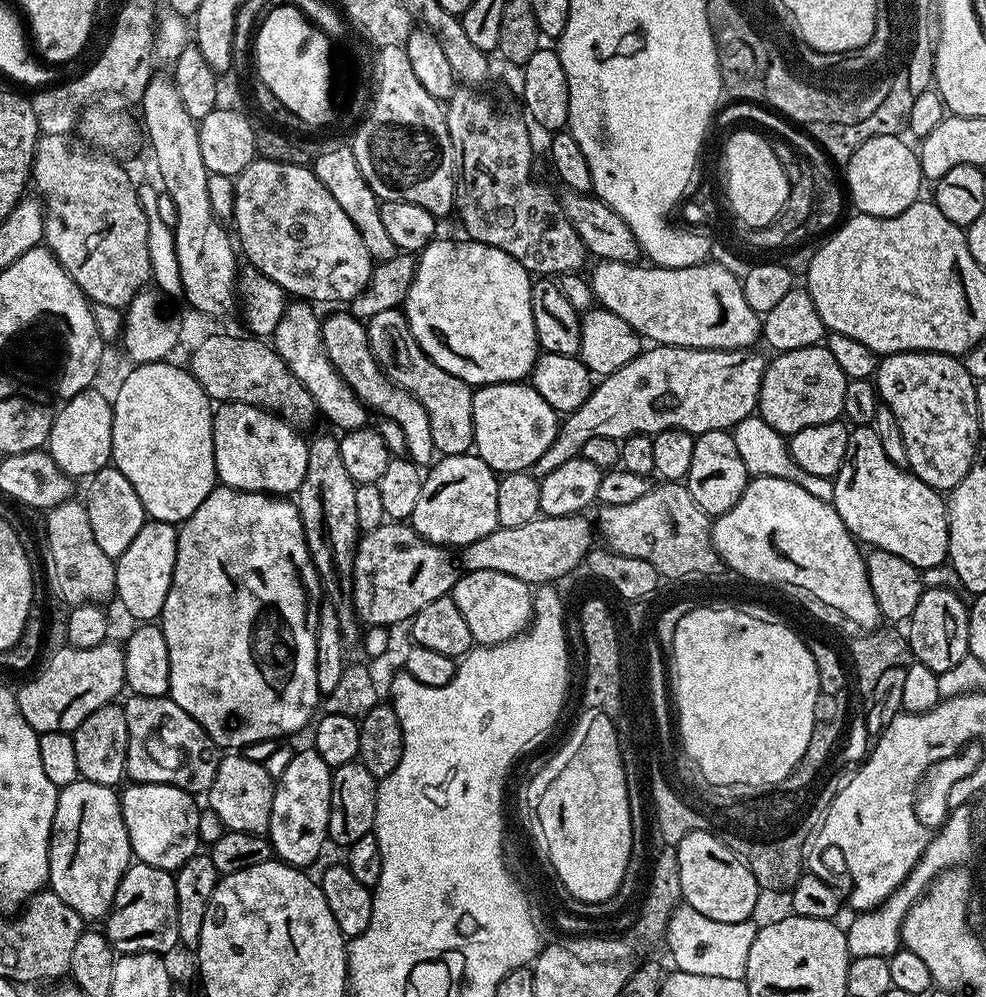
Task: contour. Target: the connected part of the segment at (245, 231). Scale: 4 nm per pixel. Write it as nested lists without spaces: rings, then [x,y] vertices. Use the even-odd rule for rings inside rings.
[[[259,157],[234,180],[235,198],[231,217],[236,220],[238,244],[248,255],[247,263],[266,278],[278,282],[285,293],[309,302],[315,300],[344,300],[350,302],[370,282],[374,267],[372,256],[358,234],[358,226],[350,222],[346,210],[334,202],[330,190],[323,186],[307,165],[280,163]]]

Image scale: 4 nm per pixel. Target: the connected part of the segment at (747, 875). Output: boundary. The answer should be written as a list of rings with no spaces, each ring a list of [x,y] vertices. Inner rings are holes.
[[[707,830],[686,834],[675,845],[681,863],[683,903],[715,922],[742,922],[753,919],[752,911],[760,900],[762,889],[747,863]]]

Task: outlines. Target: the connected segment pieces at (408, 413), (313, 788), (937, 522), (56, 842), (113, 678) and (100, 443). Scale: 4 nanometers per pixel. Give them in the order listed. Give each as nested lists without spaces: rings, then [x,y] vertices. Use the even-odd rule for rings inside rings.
[[[351,311],[336,312],[333,316],[323,317],[320,324],[320,333],[328,351],[328,357],[342,374],[343,380],[354,390],[354,394],[364,404],[365,409],[381,412],[379,415],[386,420],[398,422],[402,426],[402,434],[406,434],[408,443],[408,456],[421,466],[433,463],[436,447],[434,438],[430,434],[430,418],[412,393],[400,388],[380,368],[379,362],[374,358],[368,341],[368,330],[363,320],[357,320]]]
[[[307,747],[301,752],[293,751],[290,766],[286,766],[286,770],[282,770],[282,774],[275,781],[270,806],[270,822],[266,833],[268,840],[272,843],[273,853],[284,863],[301,870],[307,869],[309,867],[307,864],[314,863],[319,858],[324,844],[329,843],[328,823],[330,822],[330,794],[332,793],[333,769],[326,762],[322,762],[322,754],[318,754],[315,747]]]
[[[872,426],[853,427],[849,431],[846,458],[831,483],[834,486],[834,498],[830,503],[861,545],[898,554],[898,558],[906,558],[906,562],[921,570],[941,567],[947,561],[948,506],[945,497],[930,485],[923,484],[912,471],[886,458],[878,434]]]
[[[81,778],[59,789],[52,823],[52,841],[48,847],[48,884],[50,890],[58,894],[66,906],[70,906],[70,910],[74,910],[86,922],[103,921],[112,909],[118,882],[122,882],[122,874],[126,874],[133,860],[130,834],[126,834],[126,822],[122,818],[120,797],[115,787],[107,788]]]
[[[105,642],[103,644],[99,644],[98,646],[94,646],[93,648],[74,648],[71,646],[63,646],[64,648],[58,649],[57,652],[49,658],[48,665],[46,665],[45,668],[42,669],[41,672],[38,673],[37,676],[29,682],[29,684],[22,685],[20,692],[18,688],[18,691],[15,693],[16,705],[20,707],[22,718],[26,718],[28,725],[31,726],[31,728],[33,728],[37,734],[42,732],[75,733],[76,728],[78,726],[82,726],[82,722],[86,722],[86,718],[90,718],[90,714],[94,714],[94,710],[98,710],[102,706],[113,703],[113,701],[117,699],[116,695],[118,695],[120,691],[122,693],[125,691],[126,685],[124,683],[124,649],[119,643],[112,643],[113,642]]]
[[[90,387],[85,392],[74,394],[69,400],[63,401],[59,407],[60,409],[55,409],[46,445],[46,450],[52,455],[54,462],[58,462],[63,472],[73,478],[90,478],[98,470],[109,467],[112,459],[112,402],[102,398],[95,387]]]

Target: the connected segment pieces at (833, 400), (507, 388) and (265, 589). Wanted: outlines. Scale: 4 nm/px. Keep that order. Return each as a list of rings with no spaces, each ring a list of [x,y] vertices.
[[[811,344],[802,350],[773,355],[760,387],[758,414],[775,432],[790,438],[798,430],[841,419],[849,378],[827,346]]]
[[[531,383],[485,384],[472,393],[474,398],[475,455],[480,456],[493,472],[523,472],[545,454],[557,434],[558,414],[534,390]]]
[[[217,486],[204,499],[202,506],[198,506],[198,510],[194,510],[194,514],[190,514],[190,518],[179,525],[176,537],[178,558],[174,562],[174,578],[170,582],[170,594],[166,594],[166,606],[162,606],[158,617],[160,629],[166,638],[166,650],[170,654],[168,696],[175,704],[182,706],[182,710],[186,710],[194,722],[204,727],[213,744],[221,749],[228,748],[224,750],[242,750],[247,744],[259,740],[279,741],[280,736],[302,731],[308,719],[310,724],[317,715],[322,700],[315,677],[315,640],[322,603],[322,583],[307,548],[303,522],[296,504],[291,499],[270,496],[267,492],[243,492],[237,488]]]

